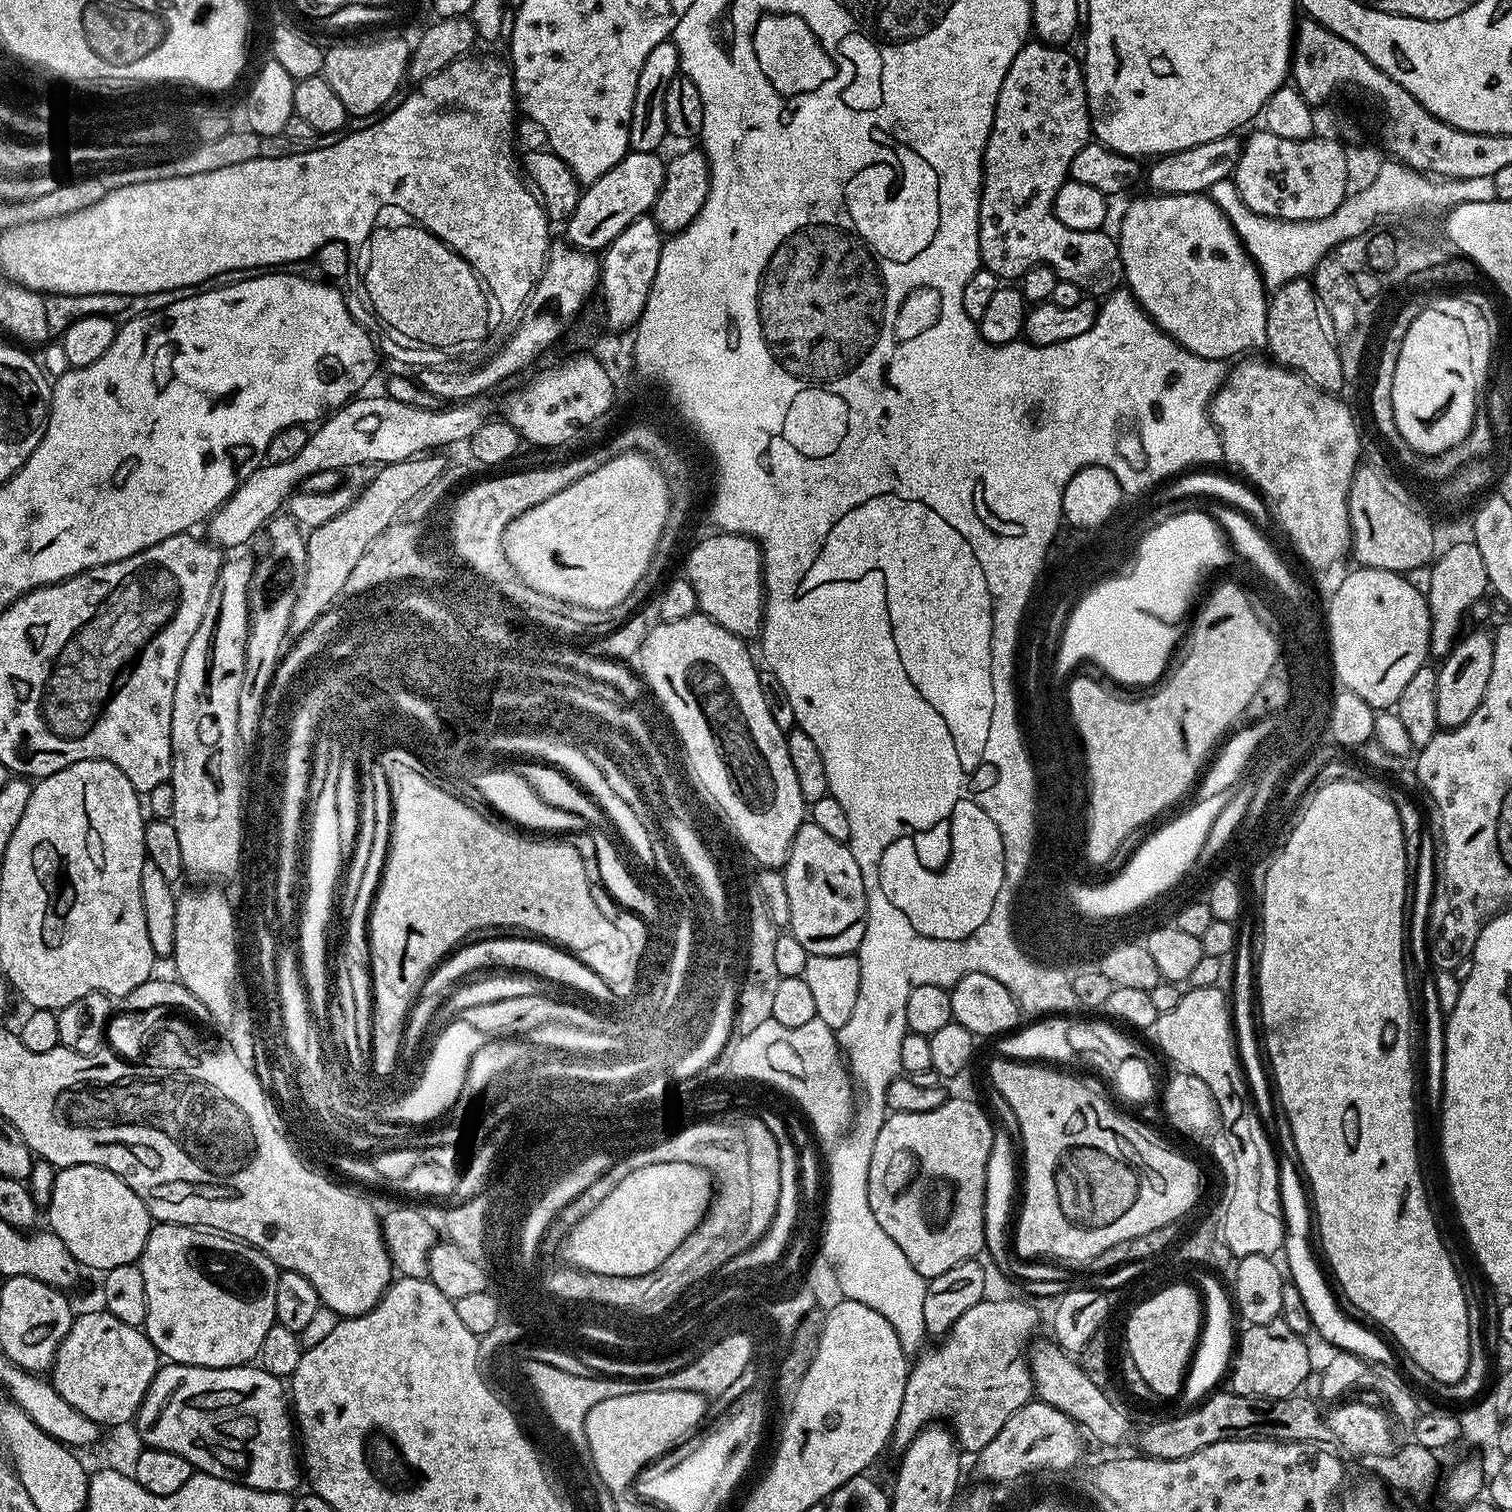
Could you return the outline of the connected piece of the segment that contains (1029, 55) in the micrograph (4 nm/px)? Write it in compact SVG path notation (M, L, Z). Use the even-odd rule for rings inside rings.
M1029 42L1014 54L1014 62L1010 62L1010 70L1006 70L1006 78L1002 78L1002 86L998 90L998 102L994 110L994 122L988 135L988 141L984 147L984 178L980 185L980 209L978 210L978 246L980 247L980 263L985 268L989 268L994 275L999 276L1001 281L1016 282L1020 277L1027 274L1034 266L1045 264L1054 270L1057 280L1074 282L1081 293L1087 294L1092 298L1104 298L1117 291L1124 280L1124 267L1120 257L1120 245L1115 239L1107 236L1107 231L1091 232L1090 230L1070 230L1070 226L1062 226L1058 218L1052 212L1054 198L1058 190L1064 185L1065 180L1069 179L1068 171L1070 162L1074 162L1074 154L1082 150L1093 139L1092 134L1092 114L1088 111L1088 95L1084 85L1084 69L1081 61L1076 60L1068 53L1069 49L1064 46L1057 46L1047 42Z

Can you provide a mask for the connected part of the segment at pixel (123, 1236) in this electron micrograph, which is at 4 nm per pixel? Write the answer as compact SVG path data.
M79 1164L61 1168L56 1172L53 1196L46 1207L46 1213L47 1227L55 1232L58 1238L62 1238L62 1242L66 1242L66 1250L70 1250L70 1254L74 1254L76 1261L85 1269L107 1270L114 1266L137 1263L146 1246L148 1231L154 1223L150 1210L144 1205L142 1198L138 1198L138 1194L134 1194L134 1190L130 1190L130 1186L126 1186L122 1178L118 1178L104 1167L99 1168L93 1164Z

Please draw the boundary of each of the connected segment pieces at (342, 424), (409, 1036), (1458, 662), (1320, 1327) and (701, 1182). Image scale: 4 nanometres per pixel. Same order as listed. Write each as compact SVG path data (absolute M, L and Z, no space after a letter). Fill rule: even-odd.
M389 394L382 398L360 396L349 400L331 413L315 429L317 432L309 435L306 447L298 453L298 458L290 458L290 462L261 464L207 521L207 539L221 549L240 550L236 548L242 547L259 528L261 531L287 505L289 496L303 485L306 478L310 478L310 474L322 474L322 470L347 470L359 464L383 466L410 460L433 450L444 450L440 448L447 444L463 445L471 440L474 430L486 423L484 408L476 398L451 406L436 406L440 408L419 408L394 397Z
M492 934L489 936L492 936L489 940L476 938L471 942L461 943L428 973L424 985L420 987L420 992L416 995L415 1002L412 1003L412 1009L408 1011L408 1019L404 1021L402 1048L405 1053L411 1054L410 1052L419 1046L420 1039L428 1032L428 1023L435 1018L439 1008L445 1007L448 997L460 987L467 977L464 976L467 972L480 974L485 970L511 970L513 973L527 974L529 977L539 978L544 982L553 980L556 986L563 986L566 983L566 964L573 953L543 938L533 938L528 934Z
M1465 631L1443 657L1436 677L1438 678L1438 725L1441 729L1462 726L1482 706L1490 674L1494 670L1494 636L1489 632Z
M1296 1200L1293 1204L1290 1202L1284 1204L1284 1227L1286 1229L1286 1239L1282 1249L1283 1255L1288 1255L1288 1268L1286 1264L1287 1275L1298 1286L1298 1294L1302 1294L1302 1302L1306 1302L1306 1309L1312 1320L1312 1324L1316 1334L1320 1334L1328 1343L1332 1344L1332 1348L1354 1353L1356 1356L1361 1356L1370 1364L1376 1364L1380 1358L1380 1342L1375 1336L1368 1336L1368 1332L1360 1332L1360 1328L1352 1328L1352 1324L1348 1324L1335 1308L1332 1308L1332 1300L1328 1300L1328 1292L1324 1292L1324 1284L1320 1284L1320 1276L1316 1276L1316 1268L1312 1268L1312 1260L1308 1260L1308 1248L1304 1248L1306 1237L1304 1236L1304 1211L1309 1205L1305 1201Z
M690 1162L641 1163L630 1174L626 1174L622 1182L618 1182L613 1189L605 1191L600 1199L585 1211L584 1217L577 1225L567 1229L567 1236L562 1241L563 1263L579 1269L582 1273L594 1275L650 1275L700 1227L700 1221L708 1212L710 1193L713 1188L710 1173L696 1164Z

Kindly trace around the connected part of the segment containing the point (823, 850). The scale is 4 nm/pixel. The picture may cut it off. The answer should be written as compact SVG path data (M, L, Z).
M810 822L800 825L794 834L792 845L788 847L788 861L782 869L786 882L786 895L790 897L790 922L788 928L802 946L806 946L809 956L850 956L859 953L860 943L866 934L868 915L868 891L862 882L862 870L854 862L854 854L847 843L830 838L819 826Z

